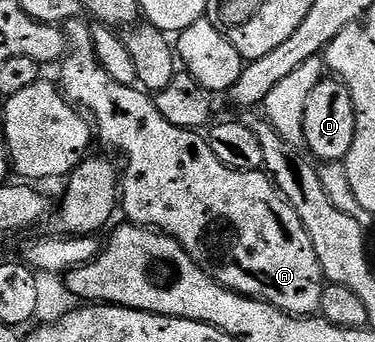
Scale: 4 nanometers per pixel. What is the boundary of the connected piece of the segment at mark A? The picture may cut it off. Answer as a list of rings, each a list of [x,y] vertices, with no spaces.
[[[75,18],[66,24],[66,54],[59,64],[58,83],[69,103],[85,112],[92,111],[91,118],[97,132],[116,131],[116,147],[128,162],[122,167],[118,192],[122,215],[124,211],[128,218],[125,220],[176,239],[211,279],[239,295],[262,299],[287,315],[315,316],[320,310],[326,286],[324,270],[318,261],[318,253],[314,253],[306,225],[302,225],[298,213],[294,213],[292,206],[284,200],[271,175],[263,170],[239,171],[222,165],[222,161],[214,157],[203,134],[170,125],[170,121],[158,113],[155,98],[139,86],[118,85],[118,81],[114,81],[114,77],[110,77],[108,70],[100,64],[94,35],[88,32],[86,24],[80,22],[79,18]]]

